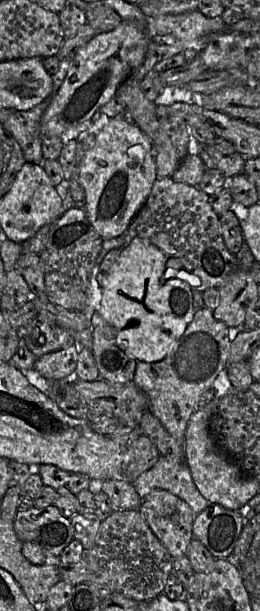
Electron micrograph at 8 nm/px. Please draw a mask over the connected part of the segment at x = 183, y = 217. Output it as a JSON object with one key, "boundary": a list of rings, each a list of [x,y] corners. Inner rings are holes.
{"boundary":[[[171,177],[157,178],[127,230],[120,236],[103,240],[96,264],[100,264],[111,249],[122,249],[133,238],[140,237],[154,244],[168,257],[181,259],[183,269],[189,274],[192,290],[204,292],[208,288],[219,288],[239,269],[235,255],[224,243],[219,217],[211,207],[210,196],[197,186],[176,182]]]}

